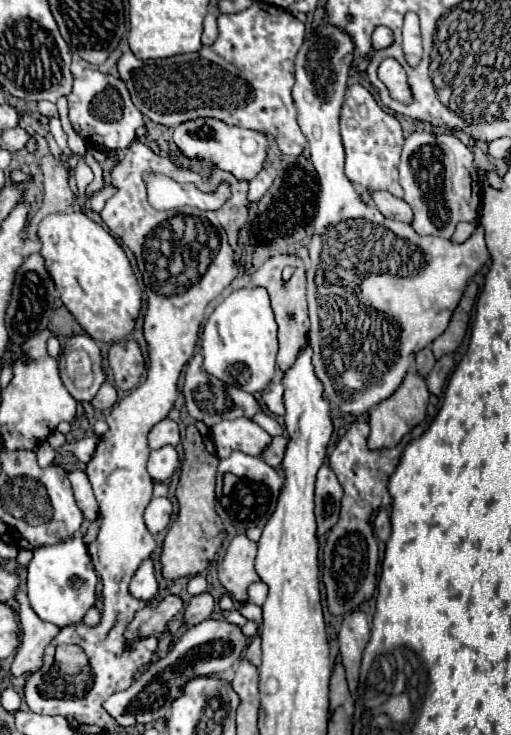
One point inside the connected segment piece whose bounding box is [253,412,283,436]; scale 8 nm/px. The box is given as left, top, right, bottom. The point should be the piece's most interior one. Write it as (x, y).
(269, 424)

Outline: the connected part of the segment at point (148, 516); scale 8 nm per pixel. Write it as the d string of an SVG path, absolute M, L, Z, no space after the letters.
M153 498L149 502L149 506L145 508L145 524L147 524L149 532L157 534L157 532L165 530L171 522L171 512L173 512L173 506L171 506L169 498Z

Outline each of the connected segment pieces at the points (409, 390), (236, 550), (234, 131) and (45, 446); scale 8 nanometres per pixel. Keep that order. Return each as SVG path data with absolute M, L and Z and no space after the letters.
M411 368L403 380L403 384L395 390L393 396L389 396L387 400L379 402L371 414L369 414L369 438L367 438L367 446L371 450L381 450L381 448L393 448L397 446L397 442L409 434L419 422L423 422L425 418L425 410L427 410L427 402L429 402L429 392L425 386L425 380Z
M239 534L229 542L227 552L217 566L219 582L239 604L247 602L249 584L259 582L259 574L255 572L253 566L255 554L257 554L257 542L249 540L245 534Z
M197 118L197 120L183 122L183 124L175 126L173 142L177 144L177 148L185 156L209 160L215 168L229 170L239 180L255 178L259 174L259 170L263 168L265 156L269 152L269 142L267 142L265 134L245 130L245 128L237 128L237 126L227 126L227 124L213 120L213 118Z
M43 442L43 444L39 444L35 448L35 452L37 452L37 458L39 458L39 466L45 468L45 466L51 466L53 464L55 456L59 454L59 448L53 448L49 442Z

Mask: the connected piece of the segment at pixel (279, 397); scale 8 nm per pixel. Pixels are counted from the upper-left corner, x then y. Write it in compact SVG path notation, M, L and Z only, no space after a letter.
M269 384L263 392L261 392L261 400L263 404L277 416L285 414L285 404L283 404L283 384Z

